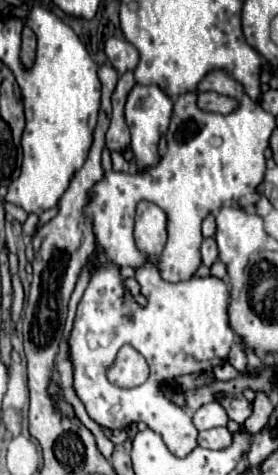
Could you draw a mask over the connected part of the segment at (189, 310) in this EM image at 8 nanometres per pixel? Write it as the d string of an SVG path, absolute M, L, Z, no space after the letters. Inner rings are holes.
M106 261L96 269L92 275L76 311L74 327L70 337L68 337L68 349L70 349L70 361L74 367L74 391L78 399L84 403L88 415L102 427L106 429L126 429L132 423L146 423L152 431L160 433L168 449L176 457L186 457L196 445L198 445L198 429L192 423L192 417L178 405L174 405L162 387L174 385L174 381L182 375L190 373L202 373L210 371L216 365L224 363L228 359L232 341L234 341L234 331L230 329L228 323L228 287L222 279L216 277L204 277L192 281L180 281L180 283L166 283L162 277L158 277L158 289L156 289L156 299L148 299L148 305L142 309L130 291L124 285L124 277L120 275L120 267L112 261ZM120 345L132 345L138 353L142 353L150 365L150 377L148 383L134 387L134 389L120 389L112 385L106 377L106 371L112 367L116 361L116 355L120 351Z

